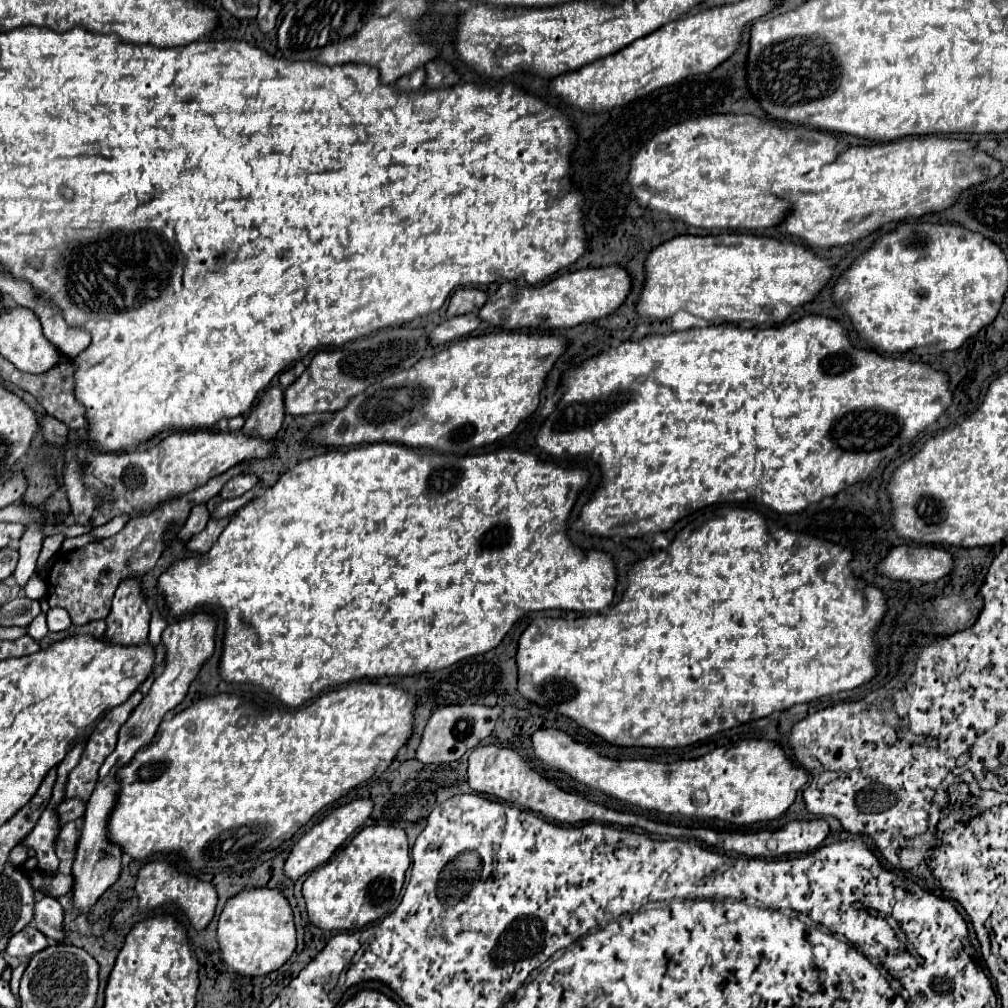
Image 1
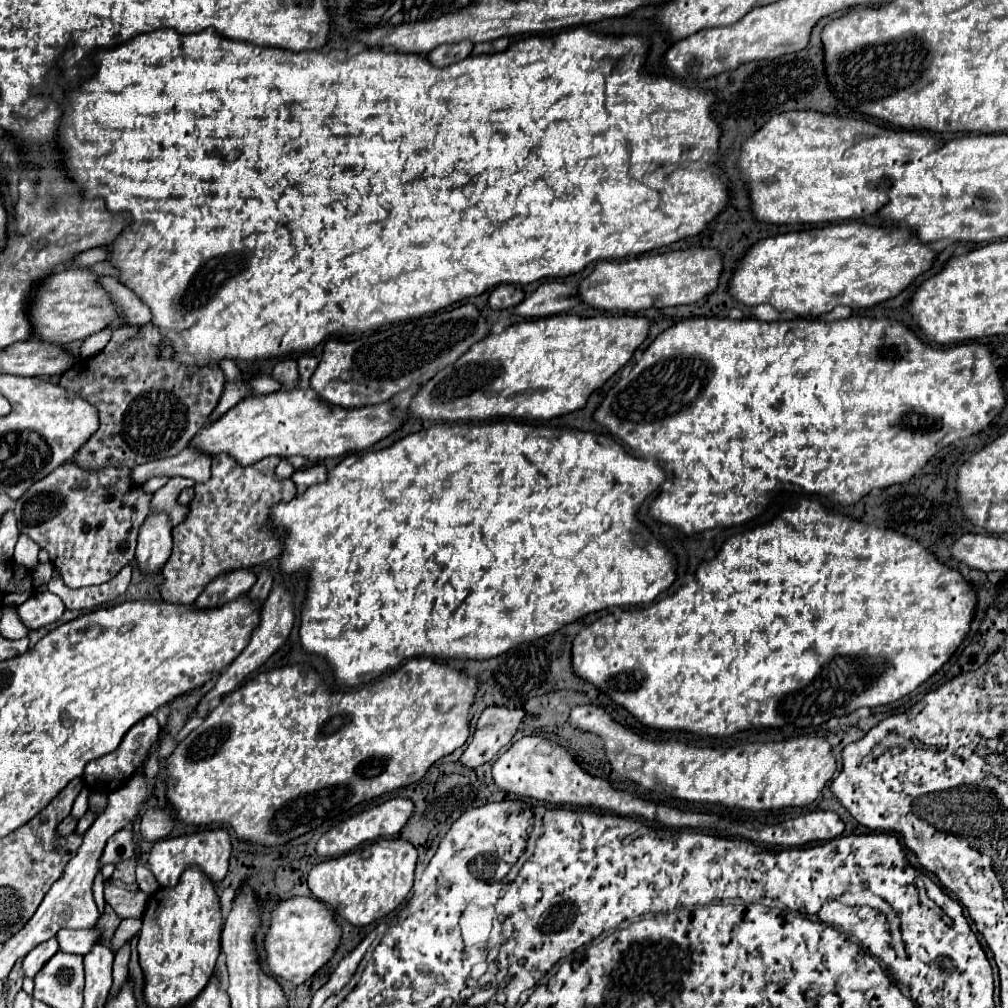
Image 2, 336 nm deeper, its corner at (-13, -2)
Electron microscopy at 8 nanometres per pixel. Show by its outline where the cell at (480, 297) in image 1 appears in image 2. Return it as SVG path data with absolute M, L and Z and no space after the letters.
M499 285L489 295L489 307L491 309L509 309L519 305L525 299L525 293L521 295L521 289L515 285Z

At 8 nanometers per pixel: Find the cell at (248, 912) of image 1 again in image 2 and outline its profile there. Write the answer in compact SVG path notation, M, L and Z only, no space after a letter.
M291 897L273 909L271 929L265 937L267 963L273 971L273 975L283 977L295 985L301 985L303 981L307 981L311 975L315 975L321 967L325 967L331 961L339 943L341 943L341 927L335 923L333 913L319 899L315 899L315 897Z

